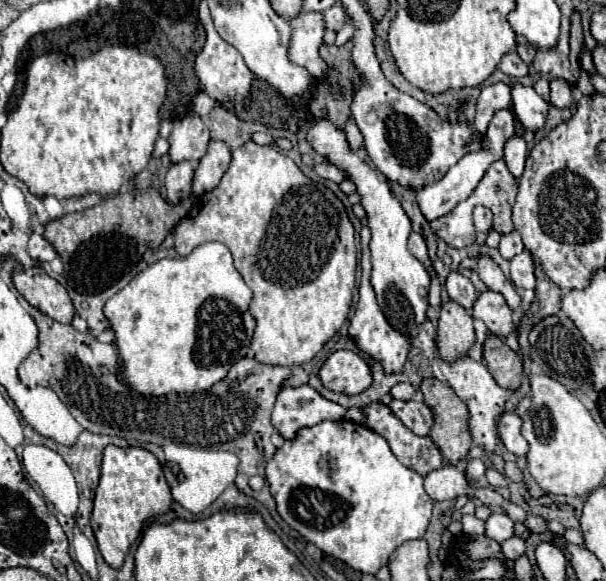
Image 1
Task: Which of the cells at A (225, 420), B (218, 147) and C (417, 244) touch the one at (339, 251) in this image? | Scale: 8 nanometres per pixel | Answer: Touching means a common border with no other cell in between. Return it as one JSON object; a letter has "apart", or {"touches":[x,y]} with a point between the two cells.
{"A":{"touches":[271,364]},"B":{"touches":[220,179]},"C":"apart"}

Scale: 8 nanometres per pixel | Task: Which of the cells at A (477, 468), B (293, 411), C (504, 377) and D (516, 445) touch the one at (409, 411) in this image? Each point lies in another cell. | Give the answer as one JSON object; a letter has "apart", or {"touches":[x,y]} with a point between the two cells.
{"A":"apart","B":"apart","C":"apart","D":"apart"}

